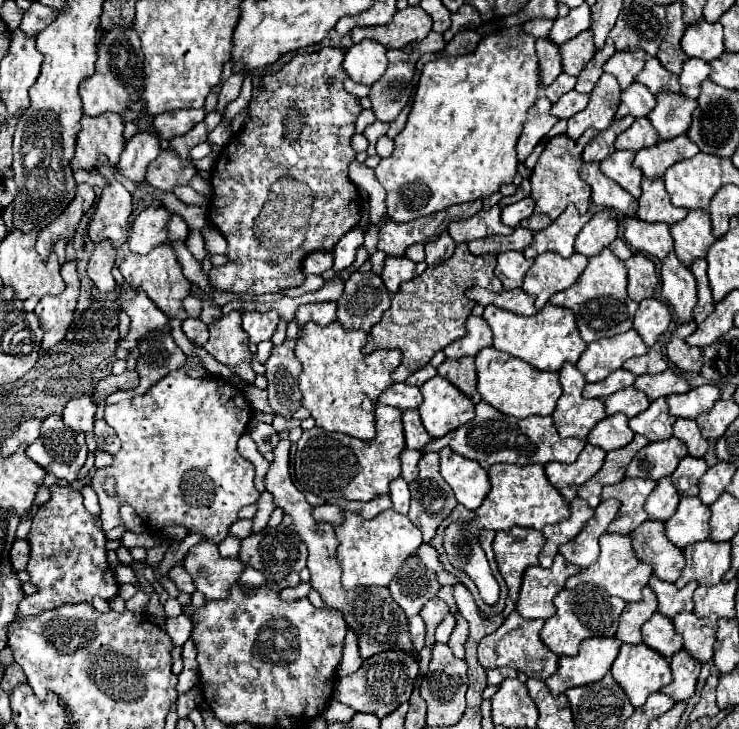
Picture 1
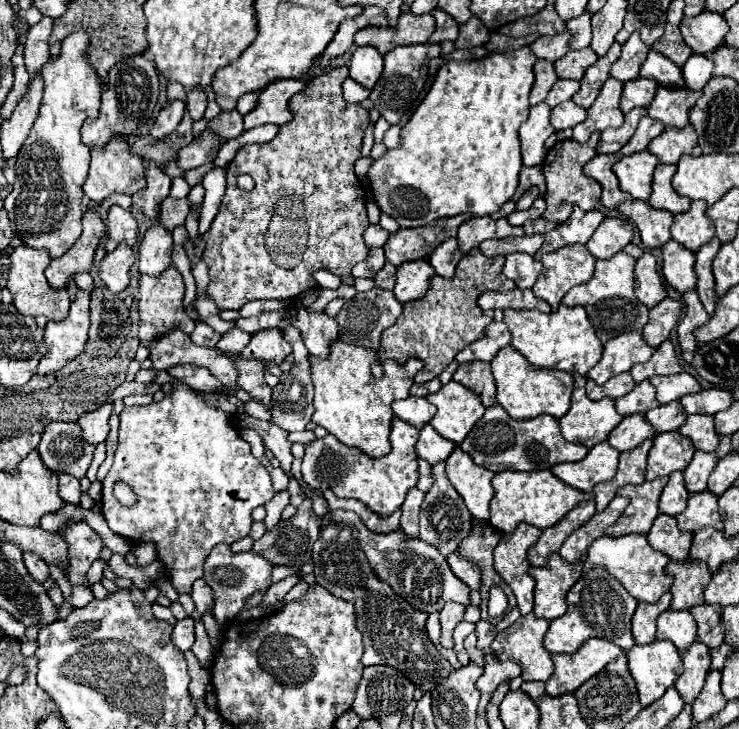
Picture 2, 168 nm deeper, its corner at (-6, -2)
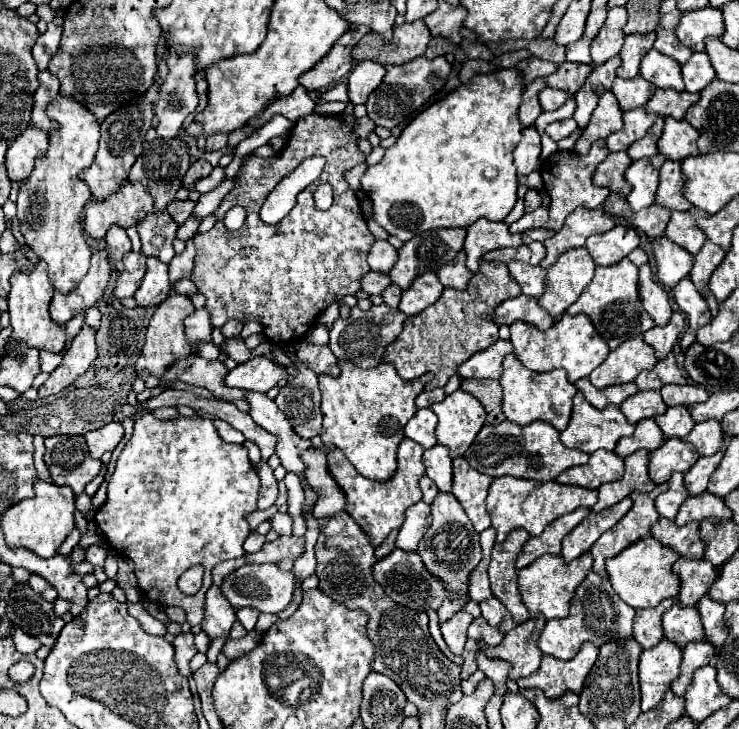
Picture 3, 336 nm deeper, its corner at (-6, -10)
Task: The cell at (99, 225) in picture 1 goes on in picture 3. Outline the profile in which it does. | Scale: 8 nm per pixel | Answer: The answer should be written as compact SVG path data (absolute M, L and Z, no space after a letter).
M111 226L109 232L107 232L107 236L105 236L105 240L107 240L107 248L109 248L109 254L113 256L115 264L119 264L121 256L131 250L131 240L125 234L125 228Z

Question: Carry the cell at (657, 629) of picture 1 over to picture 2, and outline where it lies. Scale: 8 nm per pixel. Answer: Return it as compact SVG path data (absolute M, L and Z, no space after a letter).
M665 610L657 618L657 638L669 640L679 652L697 638L697 624L689 610Z

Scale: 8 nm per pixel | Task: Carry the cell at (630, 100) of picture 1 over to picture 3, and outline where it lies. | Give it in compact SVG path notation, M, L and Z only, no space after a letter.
M637 76L633 80L615 78L613 88L611 88L611 92L615 94L615 98L617 98L617 102L619 102L623 112L639 108L639 106L645 106L655 90L657 88L651 82L643 80L641 76Z

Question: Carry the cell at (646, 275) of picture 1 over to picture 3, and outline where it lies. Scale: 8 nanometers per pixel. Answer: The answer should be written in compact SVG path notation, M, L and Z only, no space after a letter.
M643 264L639 268L639 294L641 294L643 308L653 318L653 322L657 326L667 324L667 320L671 318L671 312L673 312L671 310L671 302L669 302L667 292L653 278L653 272L651 272L649 264Z

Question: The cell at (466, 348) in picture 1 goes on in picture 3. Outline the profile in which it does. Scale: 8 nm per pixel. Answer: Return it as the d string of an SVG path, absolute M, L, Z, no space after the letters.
M497 340L487 350L473 354L467 362L463 362L457 368L457 374L461 378L499 378L501 376L501 364L507 354L513 352L513 346L509 340Z

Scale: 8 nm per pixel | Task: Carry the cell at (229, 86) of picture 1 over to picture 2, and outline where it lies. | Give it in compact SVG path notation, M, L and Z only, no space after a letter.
M237 110L231 112L221 112L217 118L209 122L213 132L221 138L237 138L243 134L243 116Z

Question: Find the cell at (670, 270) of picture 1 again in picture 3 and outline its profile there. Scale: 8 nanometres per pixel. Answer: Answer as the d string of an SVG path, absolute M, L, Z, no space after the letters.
M665 236L653 242L653 254L657 260L657 278L663 286L675 288L679 280L689 276L693 256Z

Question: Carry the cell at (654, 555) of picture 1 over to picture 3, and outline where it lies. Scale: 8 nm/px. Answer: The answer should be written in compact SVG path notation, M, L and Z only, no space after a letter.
M659 518L653 528L651 534L667 548L671 548L673 552L677 552L679 556L697 560L703 558L703 542L699 538L699 522L693 524L685 524L685 526L677 526L673 520L667 518Z

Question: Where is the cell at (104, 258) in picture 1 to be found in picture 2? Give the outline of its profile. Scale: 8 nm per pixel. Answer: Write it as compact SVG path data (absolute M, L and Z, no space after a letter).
M119 244L101 262L99 278L111 292L123 292L129 286L129 270L135 264L135 254L127 244Z

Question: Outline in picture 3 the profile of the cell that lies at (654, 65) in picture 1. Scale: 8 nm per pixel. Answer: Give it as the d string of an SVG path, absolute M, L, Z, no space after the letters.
M649 50L641 60L641 76L657 88L673 88L677 92L685 90L681 80L681 66L657 50Z

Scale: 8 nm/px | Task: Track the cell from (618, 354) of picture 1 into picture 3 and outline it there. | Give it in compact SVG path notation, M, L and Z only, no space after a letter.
M635 336L611 350L601 366L597 366L589 380L595 388L607 388L623 382L633 382L639 372L653 368L657 362L655 350L643 342L643 336Z

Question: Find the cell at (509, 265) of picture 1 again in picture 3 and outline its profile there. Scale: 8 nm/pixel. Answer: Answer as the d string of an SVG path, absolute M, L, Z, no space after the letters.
M511 262L509 264L509 272L511 272L511 278L521 286L523 294L531 296L531 298L539 298L545 290L545 268L541 266L531 266L531 264L525 264L525 262Z

